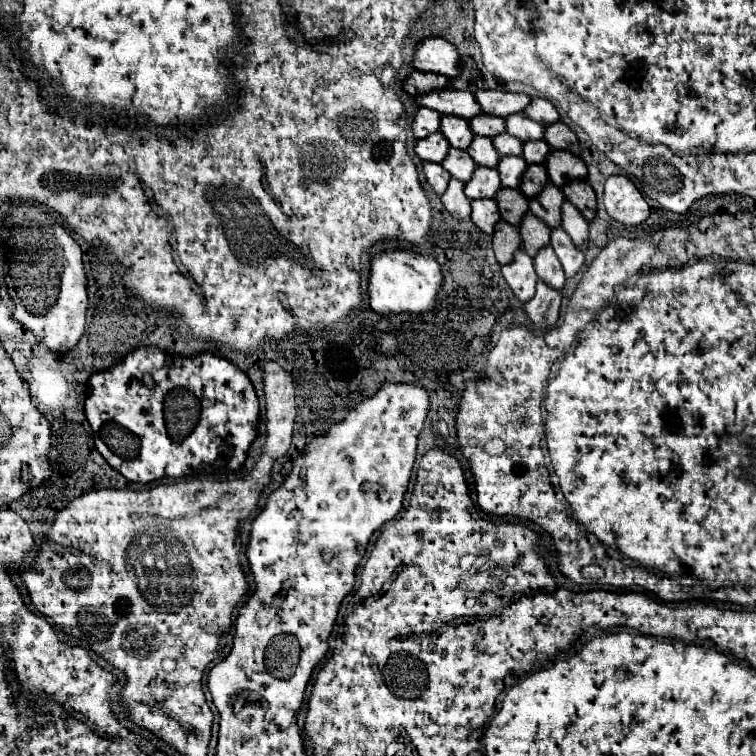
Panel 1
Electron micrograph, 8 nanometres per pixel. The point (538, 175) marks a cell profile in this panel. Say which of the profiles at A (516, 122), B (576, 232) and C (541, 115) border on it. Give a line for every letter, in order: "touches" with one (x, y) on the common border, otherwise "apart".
A: apart
B: apart
C: apart

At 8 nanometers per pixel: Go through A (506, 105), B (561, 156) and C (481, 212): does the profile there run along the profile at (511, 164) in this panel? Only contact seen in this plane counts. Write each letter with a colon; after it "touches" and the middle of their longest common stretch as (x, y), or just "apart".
A: apart
B: apart
C: apart

